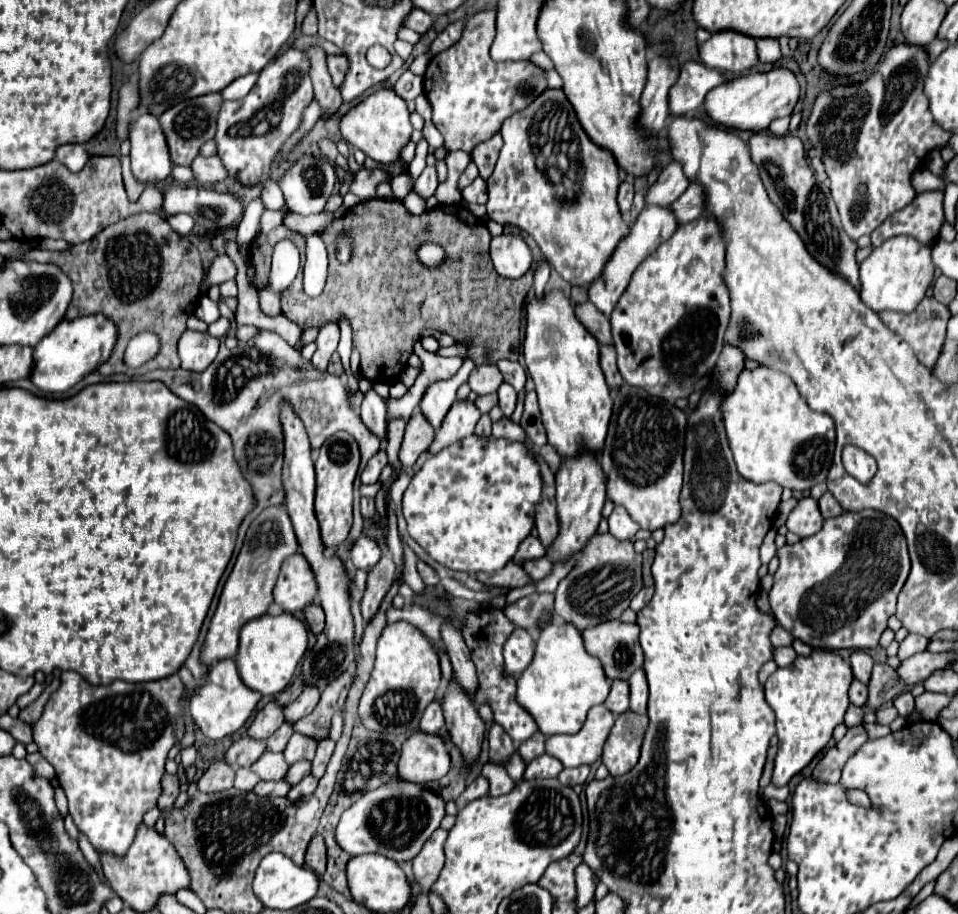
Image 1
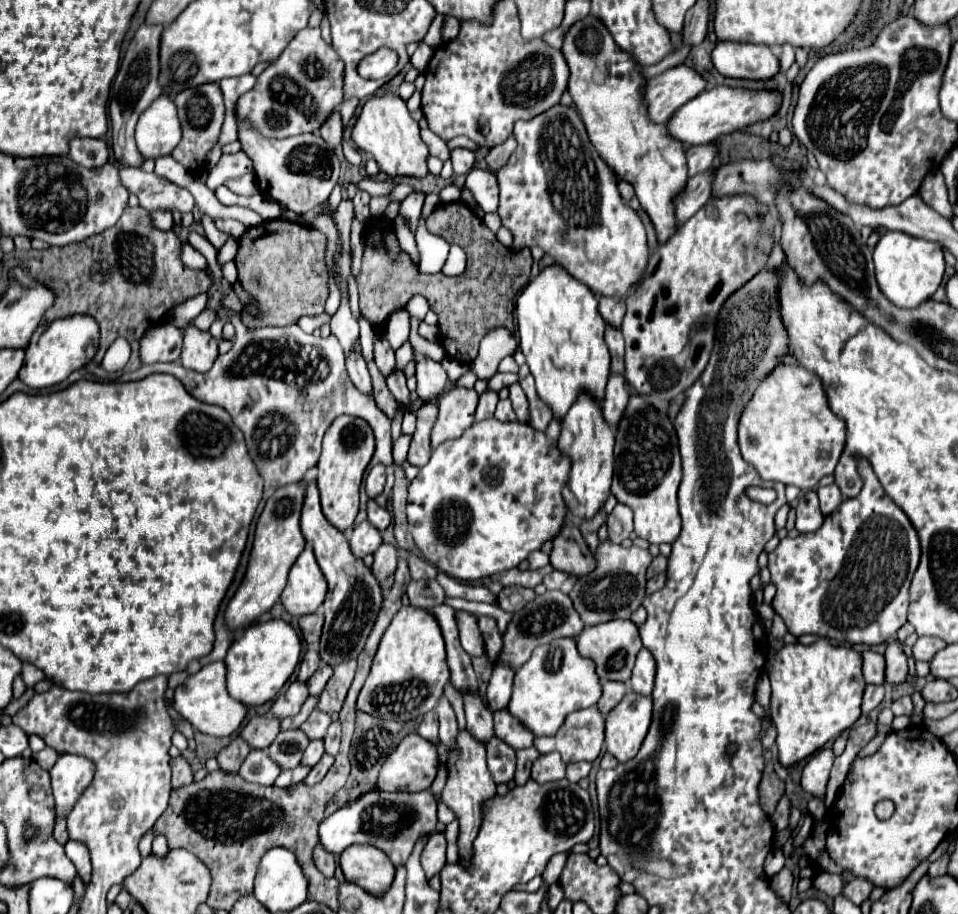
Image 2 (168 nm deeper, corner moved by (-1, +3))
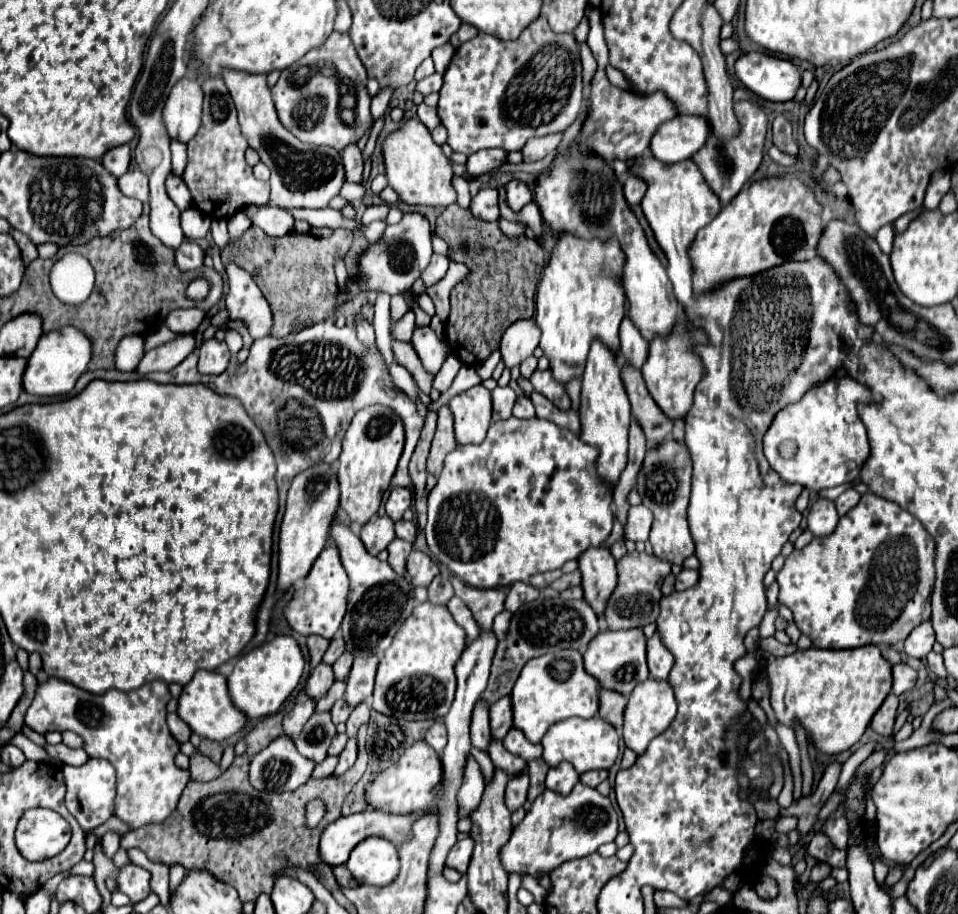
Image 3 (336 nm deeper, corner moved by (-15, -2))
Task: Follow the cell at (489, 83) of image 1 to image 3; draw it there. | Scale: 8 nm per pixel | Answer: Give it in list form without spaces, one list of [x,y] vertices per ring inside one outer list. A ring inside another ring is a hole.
[[[534,19],[518,39],[502,41],[494,35],[478,33],[474,39],[462,43],[446,73],[440,89],[438,117],[448,129],[448,145],[452,151],[472,155],[480,149],[500,147],[506,151],[520,151],[532,137],[566,131],[578,113],[582,111],[582,65],[578,55],[578,43],[570,33],[552,33],[544,19]]]

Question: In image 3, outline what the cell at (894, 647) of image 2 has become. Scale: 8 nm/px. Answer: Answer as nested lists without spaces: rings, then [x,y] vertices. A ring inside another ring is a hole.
[[[922,623],[922,627],[916,627],[908,639],[904,641],[904,651],[908,657],[916,657],[916,659],[924,659],[934,645],[934,635],[932,635],[932,625],[930,623]]]

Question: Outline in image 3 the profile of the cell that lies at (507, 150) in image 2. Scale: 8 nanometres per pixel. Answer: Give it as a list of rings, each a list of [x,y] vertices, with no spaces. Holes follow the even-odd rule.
[[[548,135],[548,137],[534,137],[526,143],[526,147],[522,149],[522,161],[524,163],[532,163],[532,161],[540,161],[544,159],[548,153],[556,151],[556,147],[560,145],[562,135]]]

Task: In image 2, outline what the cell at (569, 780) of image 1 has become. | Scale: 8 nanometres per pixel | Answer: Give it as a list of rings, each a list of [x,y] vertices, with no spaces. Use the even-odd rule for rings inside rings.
[[[574,762],[566,768],[566,778],[570,782],[578,782],[580,778],[586,778],[590,774],[590,762]]]

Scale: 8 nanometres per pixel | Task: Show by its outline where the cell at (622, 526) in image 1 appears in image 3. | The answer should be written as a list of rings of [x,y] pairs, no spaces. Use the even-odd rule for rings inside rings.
[[[638,505],[638,507],[630,507],[628,511],[628,521],[624,527],[624,539],[626,541],[648,541],[648,533],[652,527],[652,513],[648,511],[648,507]]]

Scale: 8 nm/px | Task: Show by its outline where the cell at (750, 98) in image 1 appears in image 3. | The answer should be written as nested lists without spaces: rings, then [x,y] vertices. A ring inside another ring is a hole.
[[[680,115],[672,123],[664,123],[652,137],[650,153],[664,163],[690,159],[712,135],[712,121],[704,115]]]

